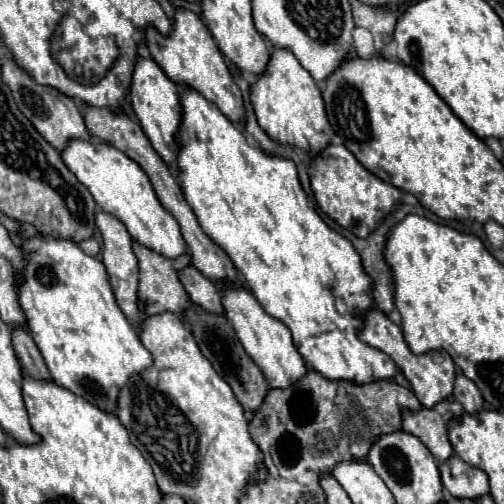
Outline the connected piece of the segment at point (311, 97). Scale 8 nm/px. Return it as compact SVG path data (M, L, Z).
M275 49L271 53L267 71L251 87L251 103L259 125L275 143L293 145L309 155L319 155L331 145L333 129L325 113L321 91L313 77L295 59L295 55L291 55L291 51Z

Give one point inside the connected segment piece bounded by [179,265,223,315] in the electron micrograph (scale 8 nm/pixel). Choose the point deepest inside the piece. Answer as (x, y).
(201, 290)

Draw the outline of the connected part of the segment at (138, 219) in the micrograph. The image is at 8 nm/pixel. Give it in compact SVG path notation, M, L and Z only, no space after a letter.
M71 141L67 149L61 153L61 159L75 173L75 177L91 191L97 207L119 219L139 245L167 259L177 259L187 251L187 243L181 237L179 223L159 203L147 173L133 159L129 159L119 149L107 143L87 143L87 141Z

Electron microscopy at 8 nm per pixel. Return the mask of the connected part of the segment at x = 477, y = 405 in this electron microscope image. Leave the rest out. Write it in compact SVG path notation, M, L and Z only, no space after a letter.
M457 373L453 397L455 397L455 401L459 401L463 405L463 409L469 415L477 415L479 411L483 411L483 397L481 397L479 389L475 387L475 383L471 383L471 379L467 379L461 373Z

